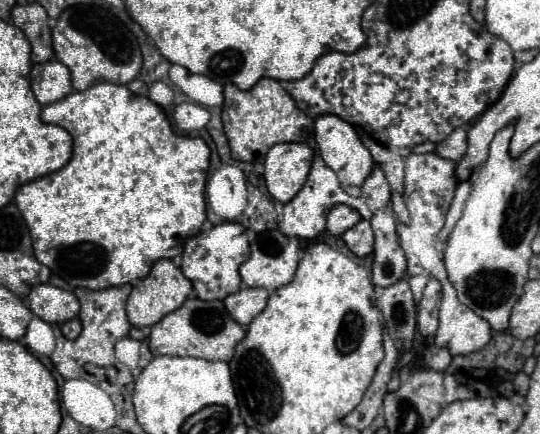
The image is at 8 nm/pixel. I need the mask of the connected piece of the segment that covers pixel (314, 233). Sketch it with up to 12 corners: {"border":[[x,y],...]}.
{"border":[[316,153],[304,187],[282,209],[278,231],[314,240],[338,203],[362,219],[362,197],[342,191]]}

